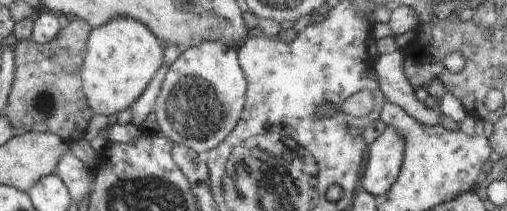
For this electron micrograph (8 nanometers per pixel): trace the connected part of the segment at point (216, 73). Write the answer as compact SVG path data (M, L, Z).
M202 41L183 49L168 67L160 93L155 101L159 133L178 145L186 145L196 153L210 151L220 145L236 127L246 103L248 83L232 46L222 42Z

